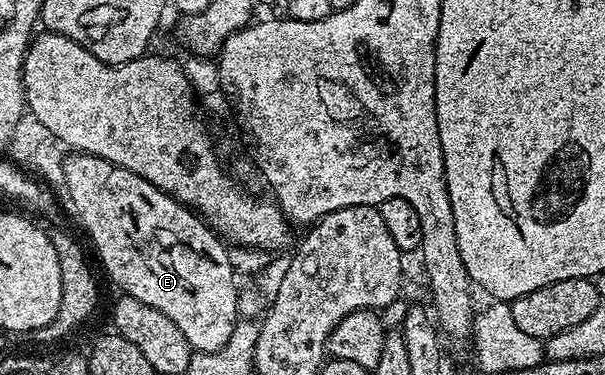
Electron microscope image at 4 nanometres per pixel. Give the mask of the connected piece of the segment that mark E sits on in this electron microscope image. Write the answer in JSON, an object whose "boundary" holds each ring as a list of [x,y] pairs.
{"boundary":[[[73,152],[64,157],[62,179],[69,200],[110,280],[126,297],[142,300],[163,313],[187,337],[198,353],[218,351],[227,344],[239,321],[239,298],[229,249],[196,211],[155,188],[137,173],[106,158]]]}

